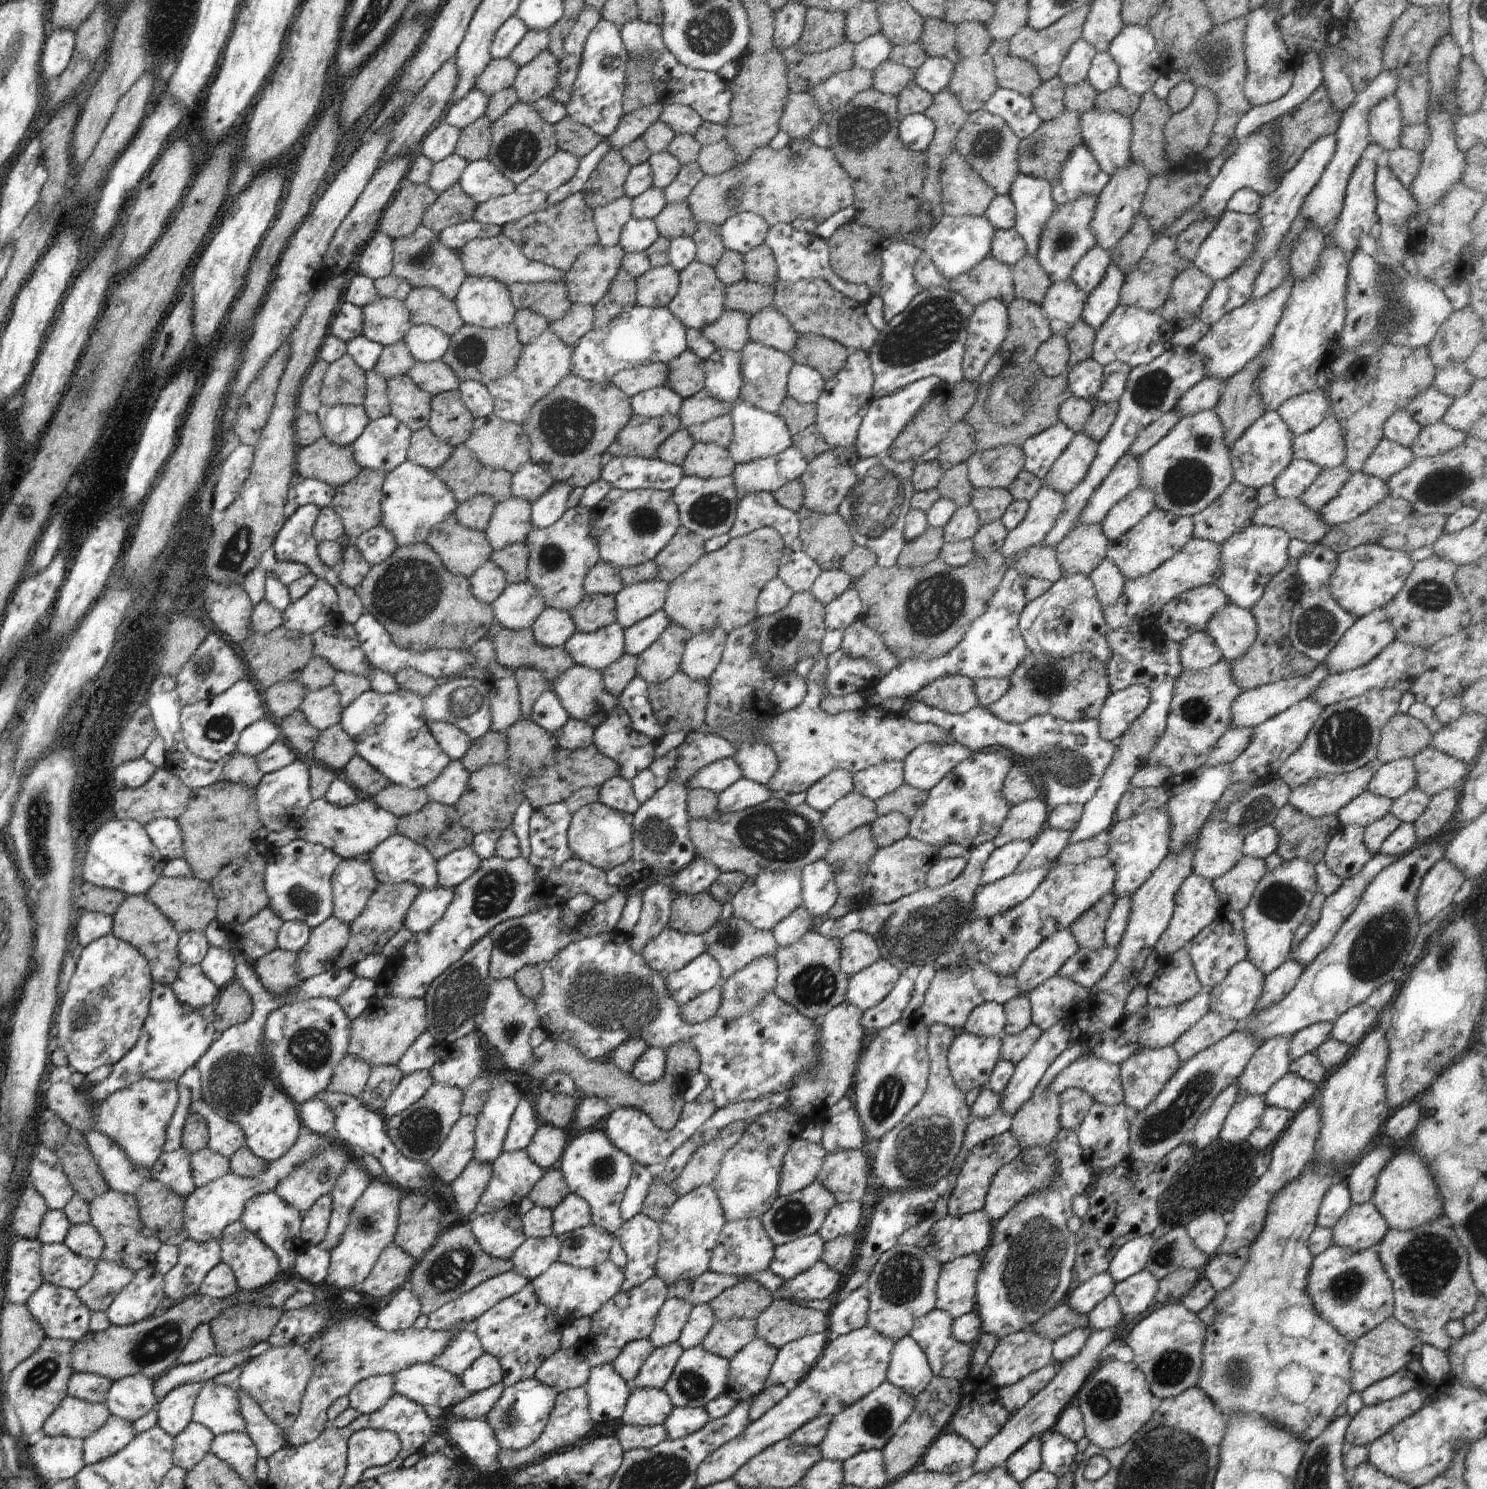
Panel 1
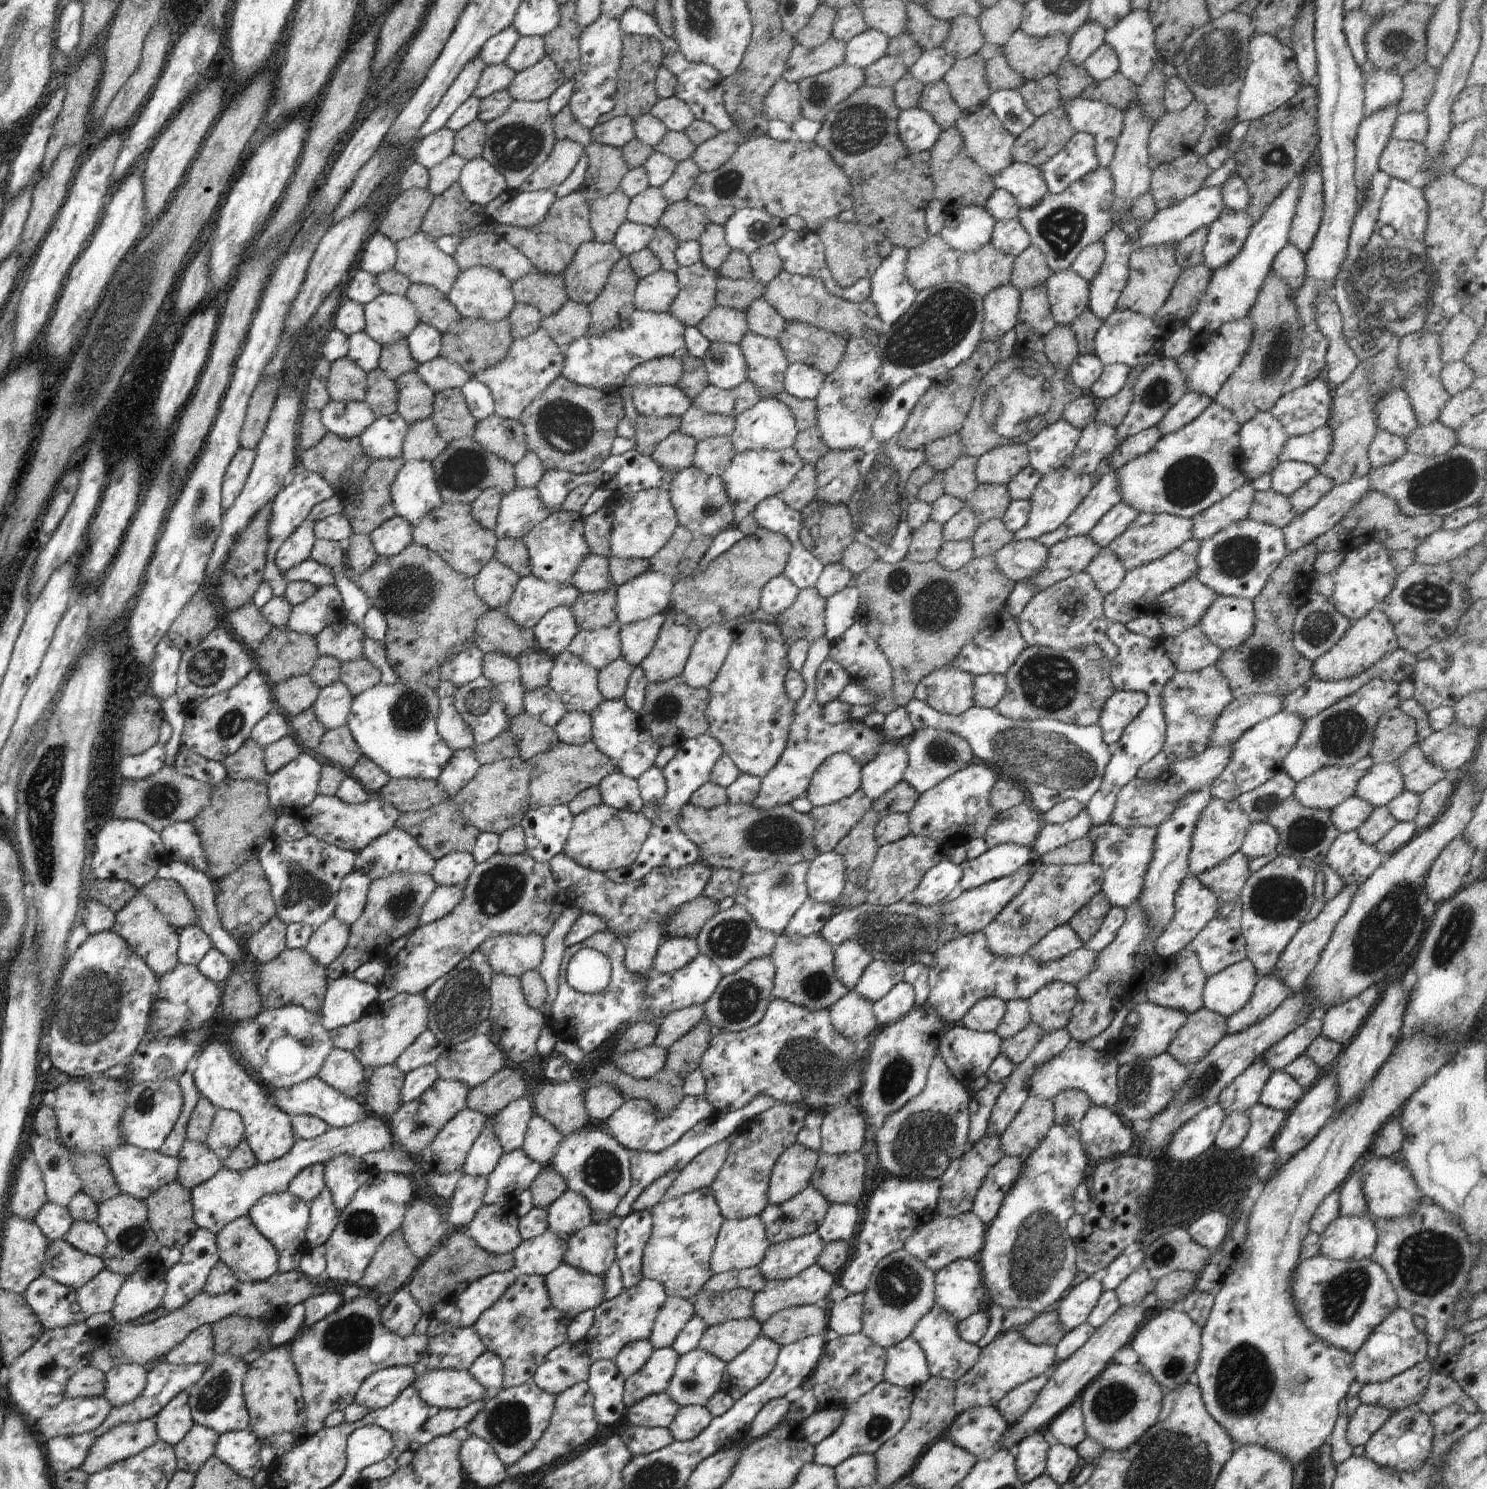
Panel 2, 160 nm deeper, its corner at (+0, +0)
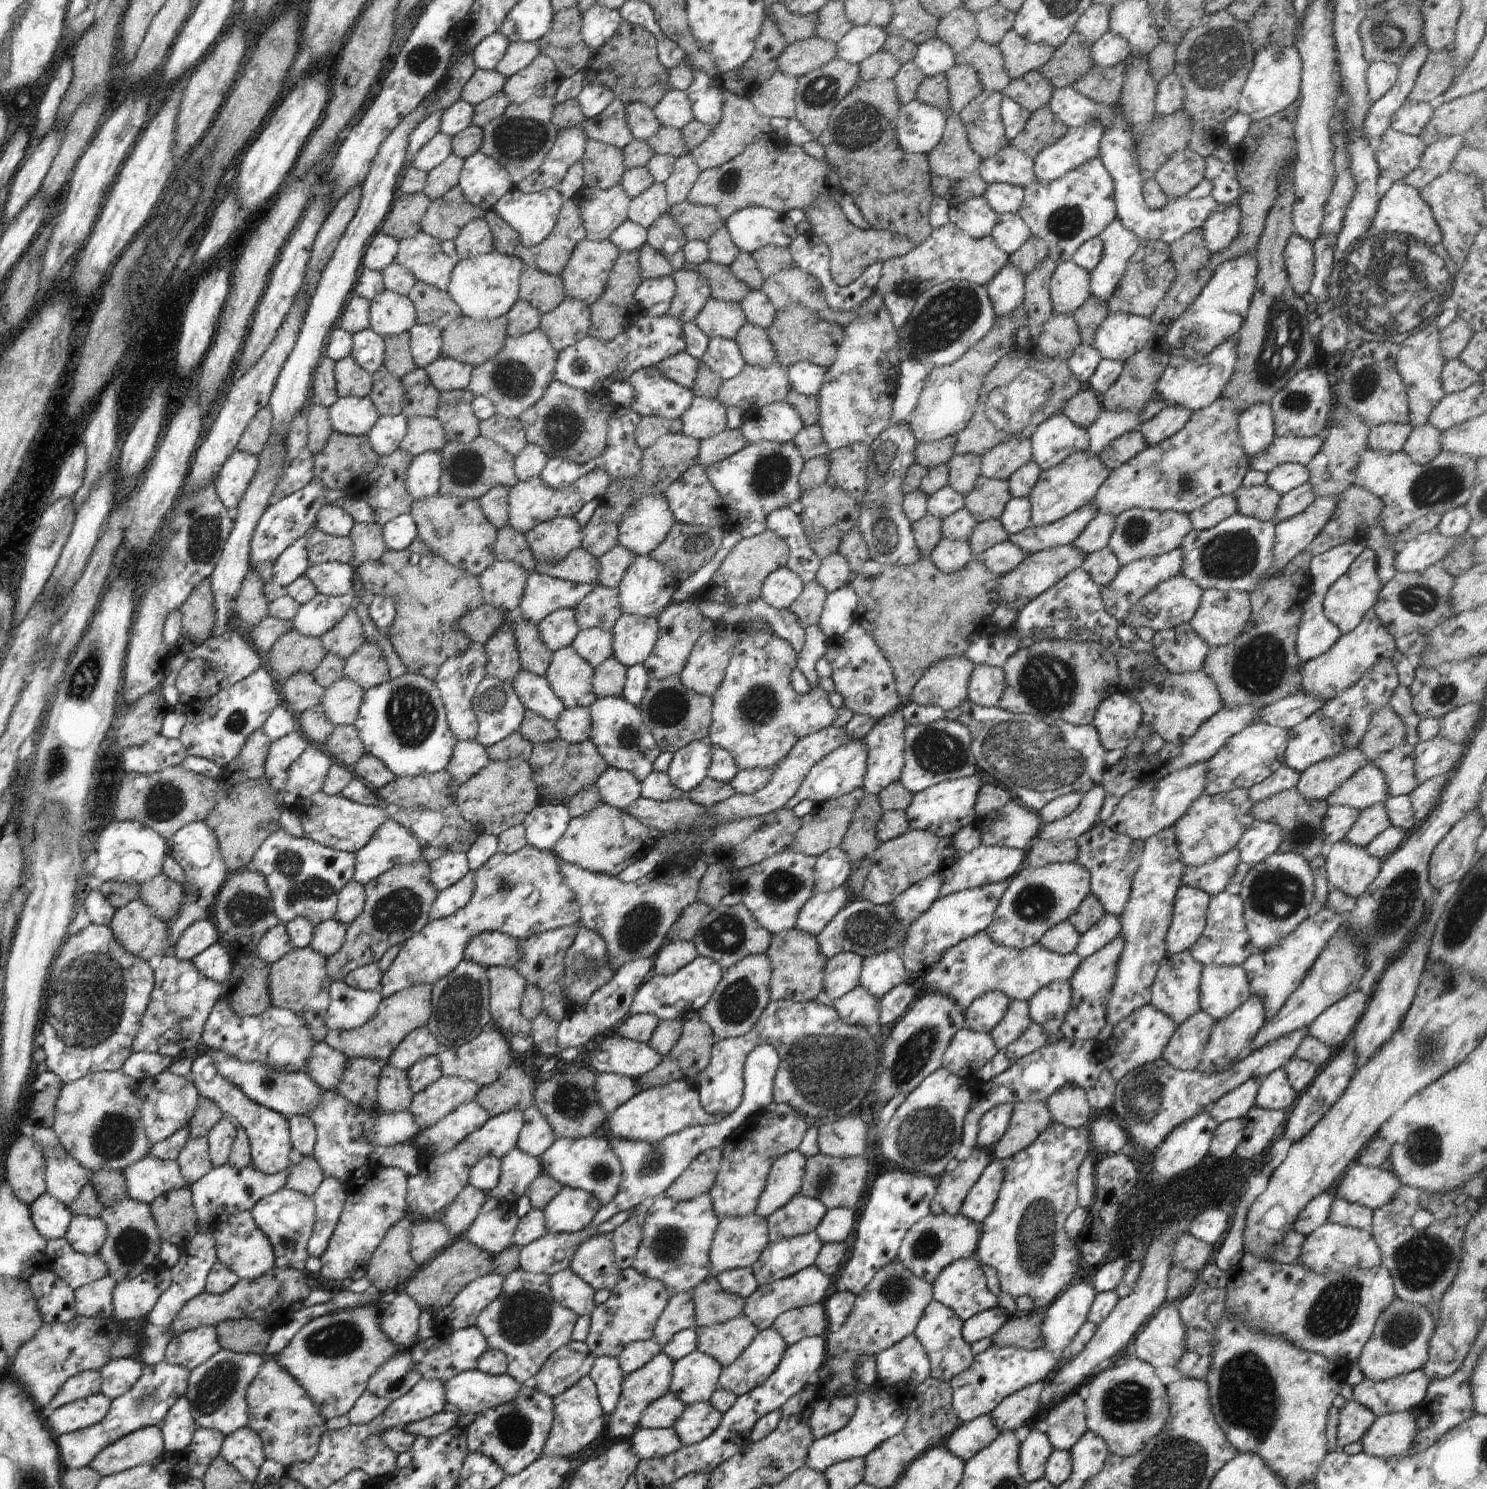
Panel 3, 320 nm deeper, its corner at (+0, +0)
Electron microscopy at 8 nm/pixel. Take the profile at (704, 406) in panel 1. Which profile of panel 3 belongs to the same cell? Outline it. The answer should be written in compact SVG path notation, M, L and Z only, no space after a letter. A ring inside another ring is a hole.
M746 363L742 370L731 379L722 381L717 398L726 407L738 407L742 412L749 408L762 408L775 402L786 400L788 391L792 389L788 380L787 369L783 365L770 365L762 368Z

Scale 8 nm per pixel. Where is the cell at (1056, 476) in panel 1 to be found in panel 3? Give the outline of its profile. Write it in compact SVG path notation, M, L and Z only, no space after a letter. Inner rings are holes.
M1102 410L1094 424L1087 428L1089 436L1087 450L1100 457L1101 452L1110 446L1113 440L1130 431L1139 431L1142 423L1141 411L1110 412Z

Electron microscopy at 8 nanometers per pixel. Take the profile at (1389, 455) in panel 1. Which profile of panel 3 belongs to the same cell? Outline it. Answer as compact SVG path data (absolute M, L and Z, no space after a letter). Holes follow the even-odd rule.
M1408 422L1384 423L1369 430L1367 446L1375 451L1395 453L1403 450L1404 443L1413 426Z

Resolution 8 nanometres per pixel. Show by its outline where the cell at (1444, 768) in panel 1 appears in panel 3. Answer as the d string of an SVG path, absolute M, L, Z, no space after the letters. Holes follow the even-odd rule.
M1406 743L1369 762L1384 773L1390 797L1408 795L1420 784L1414 774L1413 754L1414 747Z

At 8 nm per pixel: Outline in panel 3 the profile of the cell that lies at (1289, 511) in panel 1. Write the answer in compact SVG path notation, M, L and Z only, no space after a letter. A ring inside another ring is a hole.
M1266 483L1251 487L1237 488L1233 492L1234 498L1238 505L1238 513L1257 518L1261 521L1276 521L1277 506L1281 499L1281 494L1278 494L1273 488L1270 488Z

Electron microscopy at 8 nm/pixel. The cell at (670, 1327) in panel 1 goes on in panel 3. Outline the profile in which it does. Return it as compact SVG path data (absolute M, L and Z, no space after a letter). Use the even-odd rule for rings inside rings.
M690 1292L670 1296L654 1327L653 1339L660 1346L665 1345L677 1332L695 1328L695 1316L695 1304Z

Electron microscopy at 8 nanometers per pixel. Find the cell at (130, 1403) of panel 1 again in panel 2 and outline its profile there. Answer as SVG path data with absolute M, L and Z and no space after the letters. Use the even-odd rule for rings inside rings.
M123 1364L105 1374L103 1396L112 1407L128 1404L141 1395L146 1386L146 1370L139 1364Z

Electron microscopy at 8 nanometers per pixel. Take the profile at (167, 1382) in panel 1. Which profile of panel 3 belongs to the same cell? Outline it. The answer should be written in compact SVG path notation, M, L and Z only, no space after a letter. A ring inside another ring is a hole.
M165 1360L157 1365L144 1366L142 1376L136 1381L131 1389L128 1389L122 1396L111 1400L110 1410L107 1415L98 1423L71 1433L61 1434L55 1438L58 1445L58 1452L61 1458L61 1464L64 1469L79 1469L88 1467L91 1460L107 1446L114 1444L114 1441L120 1440L122 1437L128 1436L130 1433L141 1428L152 1425L160 1427L170 1407L180 1398L185 1396L188 1386L190 1371L180 1365L171 1365Z

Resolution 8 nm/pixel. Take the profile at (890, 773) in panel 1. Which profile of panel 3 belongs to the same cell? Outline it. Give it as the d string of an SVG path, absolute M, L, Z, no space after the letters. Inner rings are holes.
M898 708L894 713L883 716L864 737L867 744L867 769L863 780L863 788L870 794L877 795L883 788L896 782L905 767L903 752L905 749L904 731L907 722Z

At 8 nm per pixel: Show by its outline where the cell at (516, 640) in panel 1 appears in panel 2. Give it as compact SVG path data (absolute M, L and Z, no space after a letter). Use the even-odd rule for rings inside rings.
M488 609L476 619L473 644L484 654L499 652L515 659L530 649L542 651L532 629L518 626L502 609Z

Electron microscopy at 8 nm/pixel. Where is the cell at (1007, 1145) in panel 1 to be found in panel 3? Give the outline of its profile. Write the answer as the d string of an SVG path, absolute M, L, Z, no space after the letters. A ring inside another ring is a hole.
M976 1146L968 1158L958 1163L954 1170L945 1171L936 1180L936 1194L931 1202L934 1215L953 1215L959 1212L970 1188L992 1161L990 1151Z

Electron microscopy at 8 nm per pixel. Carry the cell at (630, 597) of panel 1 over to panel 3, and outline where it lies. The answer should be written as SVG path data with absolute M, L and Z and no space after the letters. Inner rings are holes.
M634 555L633 561L624 573L619 586L621 610L631 615L656 617L671 602L679 583L665 568L650 555Z

